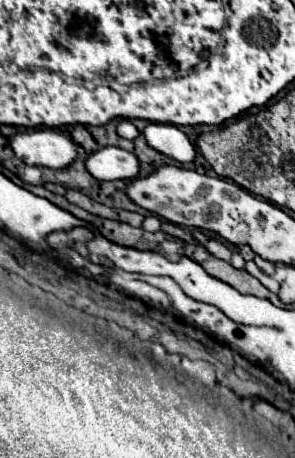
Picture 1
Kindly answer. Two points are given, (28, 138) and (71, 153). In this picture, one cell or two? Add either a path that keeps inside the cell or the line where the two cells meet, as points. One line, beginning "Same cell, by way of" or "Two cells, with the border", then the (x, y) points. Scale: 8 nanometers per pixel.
Same cell, by way of (59, 143)

